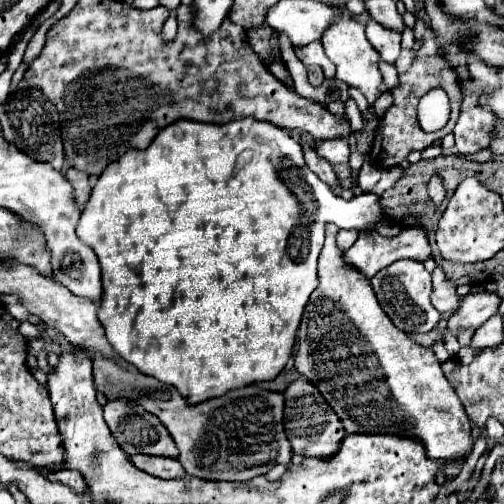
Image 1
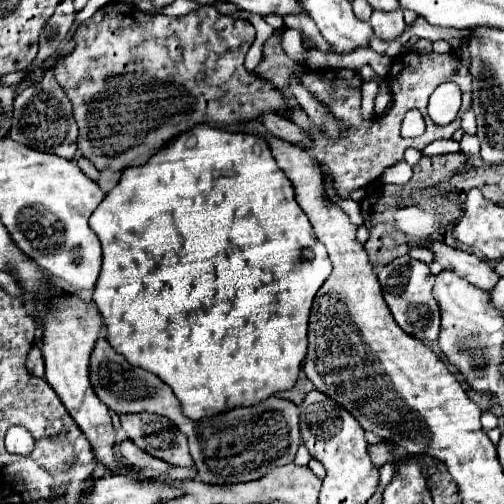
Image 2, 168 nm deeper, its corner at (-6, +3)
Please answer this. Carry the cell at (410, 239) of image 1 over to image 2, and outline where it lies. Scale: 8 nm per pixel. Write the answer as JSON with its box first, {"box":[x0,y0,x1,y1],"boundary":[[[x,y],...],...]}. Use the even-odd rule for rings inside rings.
{"box":[426,241,500,291],"boundary":[[[430,241],[426,245],[426,249],[434,253],[434,261],[438,261],[444,269],[450,269],[450,271],[458,273],[460,277],[468,279],[472,285],[476,285],[484,291],[490,291],[496,285],[496,281],[500,279],[498,273],[494,269],[490,269],[486,265],[486,261],[482,261],[476,255],[470,255],[470,253],[454,249],[454,247],[448,247],[440,241]]]}

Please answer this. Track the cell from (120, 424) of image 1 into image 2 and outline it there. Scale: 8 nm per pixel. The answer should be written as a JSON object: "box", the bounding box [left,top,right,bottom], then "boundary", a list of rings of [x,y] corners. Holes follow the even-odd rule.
{"box":[120,413,194,467],"boundary":[[[154,413],[120,415],[120,429],[140,449],[158,459],[164,459],[170,465],[180,467],[194,465],[188,453],[186,437],[180,435],[180,431],[166,417]]]}

